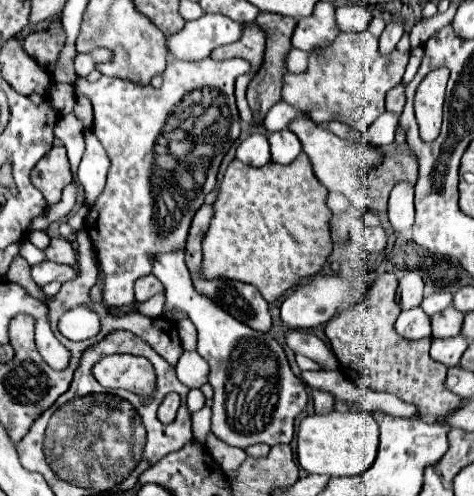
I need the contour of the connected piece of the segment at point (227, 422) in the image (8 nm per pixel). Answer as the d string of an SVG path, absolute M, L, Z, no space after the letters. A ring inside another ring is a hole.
M173 250L165 254L157 254L153 262L153 274L161 280L161 284L167 290L167 302L165 310L183 310L187 312L189 320L197 326L199 340L197 340L197 352L207 360L211 372L209 372L209 384L215 390L213 396L213 418L211 418L211 432L223 440L229 446L237 448L249 448L253 444L289 444L293 438L293 424L295 418L303 412L307 406L307 388L305 384L291 372L287 356L281 348L281 344L271 338L269 334L257 332L243 322L229 316L225 310L221 310L213 300L201 296L191 282L189 270L185 266L185 250ZM259 366L259 368L255 368ZM259 378L257 386L251 386ZM257 388L263 388L263 420L265 428L259 434L243 434L241 432L241 402L251 402L251 396L257 396ZM227 398L231 398L231 412L227 412Z

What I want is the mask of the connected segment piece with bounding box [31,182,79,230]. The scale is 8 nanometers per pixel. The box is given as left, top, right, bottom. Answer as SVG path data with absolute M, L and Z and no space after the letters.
M71 182L71 186L65 186L61 202L55 204L55 206L49 206L37 220L33 220L31 230L45 230L51 222L61 220L63 216L67 216L67 214L71 212L73 204L75 204L75 196L77 196L77 192L79 192L79 188L77 188L75 182Z

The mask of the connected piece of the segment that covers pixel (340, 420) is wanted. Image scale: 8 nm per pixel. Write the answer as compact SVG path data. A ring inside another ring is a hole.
M333 410L329 414L313 414L301 420L297 432L299 466L309 474L327 476L357 476L363 474L375 460L379 444L379 424L361 410Z

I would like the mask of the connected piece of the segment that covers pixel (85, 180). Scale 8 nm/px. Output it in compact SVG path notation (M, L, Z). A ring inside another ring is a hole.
M85 128L85 154L83 160L79 164L79 172L77 172L77 180L83 186L85 192L85 206L91 208L93 202L97 202L97 198L101 196L101 190L105 188L105 176L109 170L109 158L105 154L105 148L101 146L101 142L97 142L97 136L93 134L93 130Z

